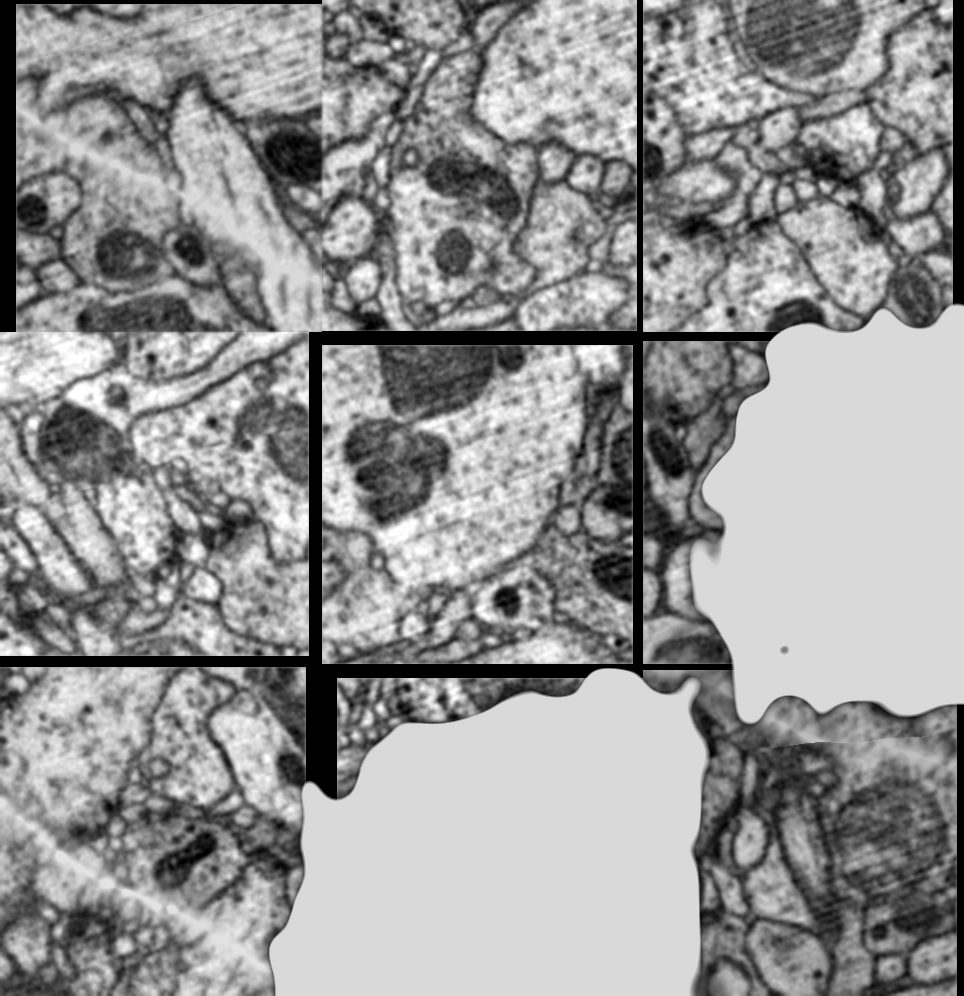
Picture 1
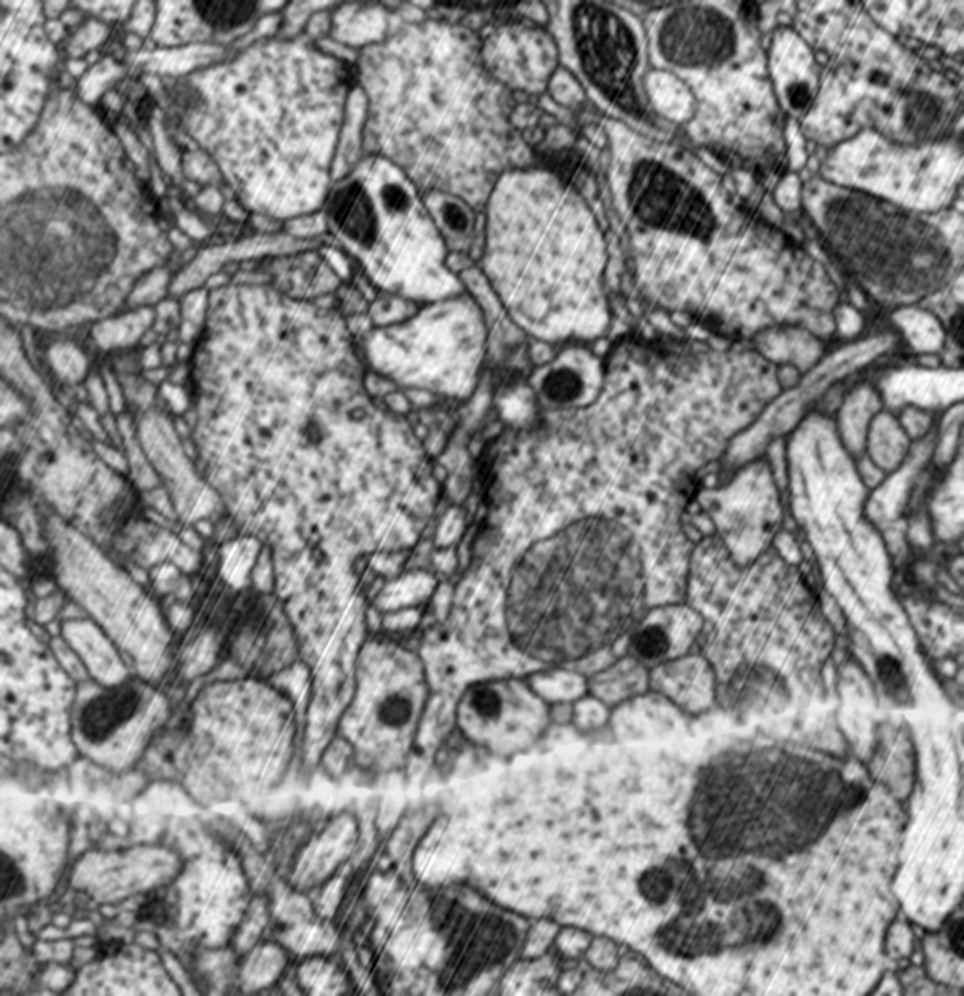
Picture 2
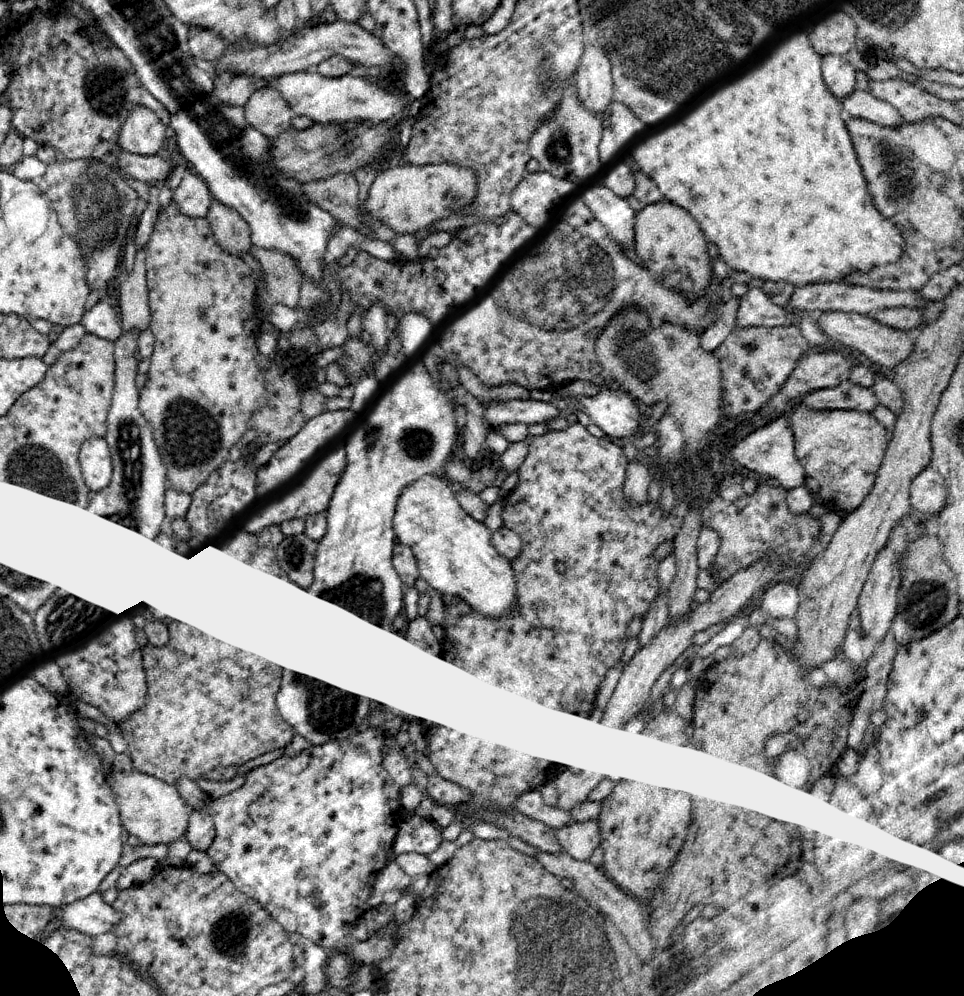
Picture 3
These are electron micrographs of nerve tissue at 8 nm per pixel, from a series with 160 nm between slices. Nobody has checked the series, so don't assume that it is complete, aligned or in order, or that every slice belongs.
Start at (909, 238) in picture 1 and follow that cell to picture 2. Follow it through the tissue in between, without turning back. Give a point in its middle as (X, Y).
(327, 906)

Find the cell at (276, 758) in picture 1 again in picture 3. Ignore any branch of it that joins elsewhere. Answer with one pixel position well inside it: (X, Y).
(396, 438)

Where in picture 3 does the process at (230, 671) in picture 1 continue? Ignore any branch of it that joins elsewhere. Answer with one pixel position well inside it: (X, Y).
(153, 810)

